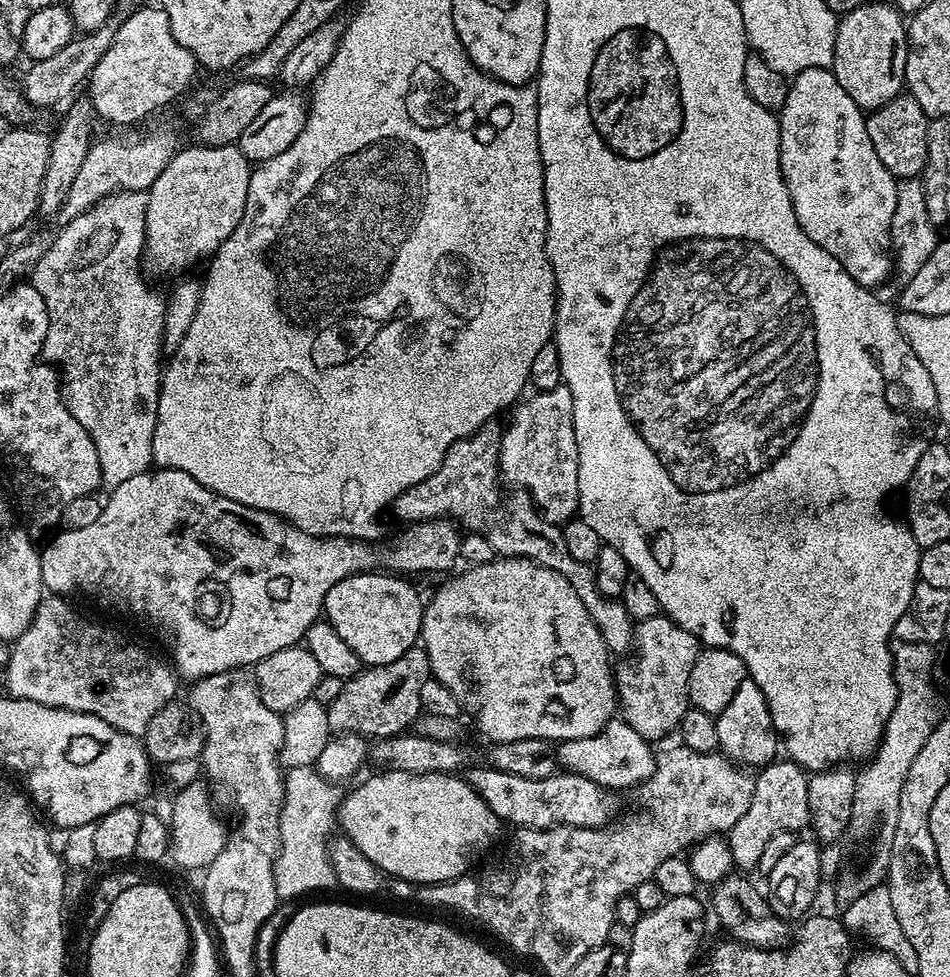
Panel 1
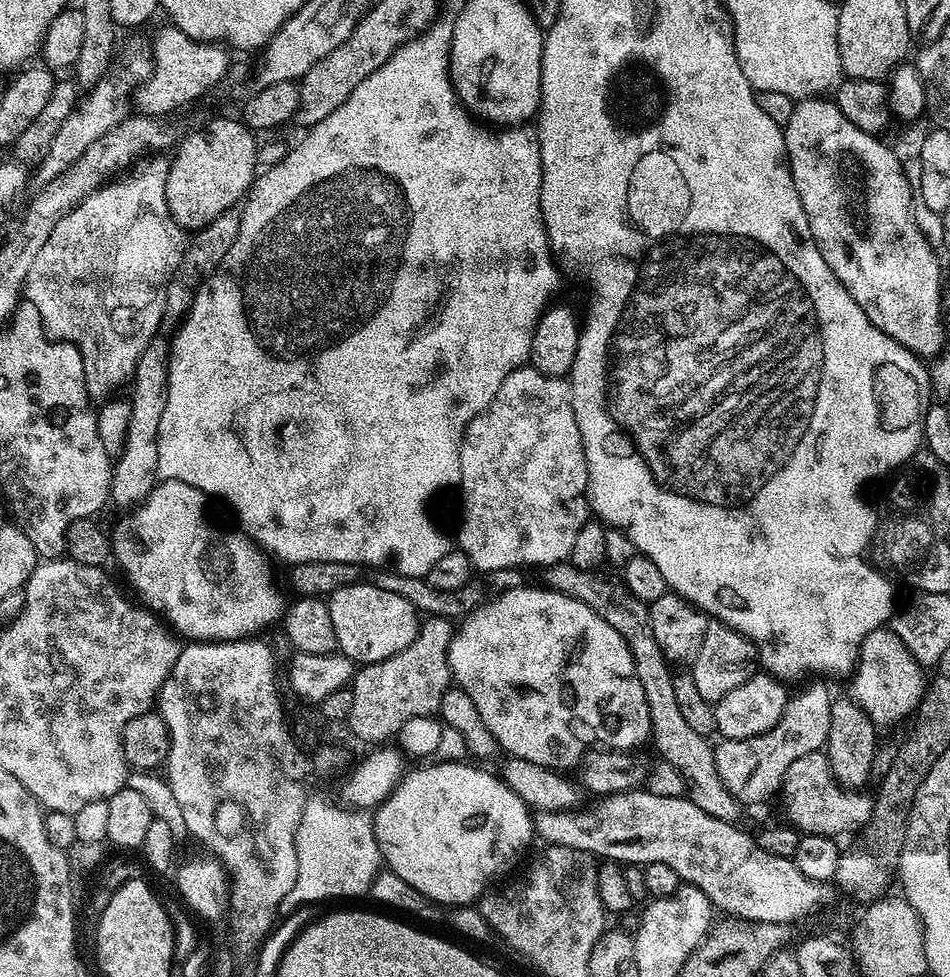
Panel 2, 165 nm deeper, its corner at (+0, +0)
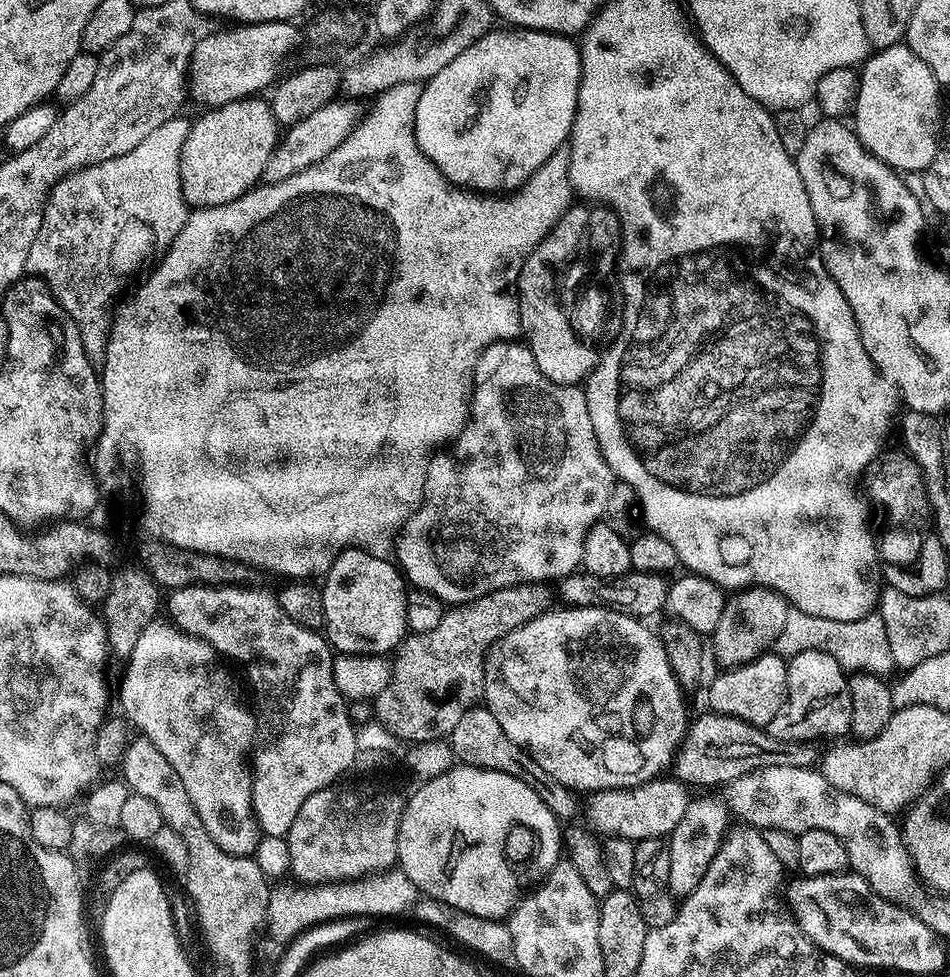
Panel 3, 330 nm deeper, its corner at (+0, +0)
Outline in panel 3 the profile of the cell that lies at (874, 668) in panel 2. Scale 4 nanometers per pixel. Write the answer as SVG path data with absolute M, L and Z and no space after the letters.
M789 607L786 626L782 626L782 634L778 634L774 652L775 655L791 658L802 650L822 650L830 654L830 658L834 658L834 662L838 662L838 666L842 666L848 674L866 672L870 676L888 678L896 668L890 654L890 638L886 638L886 626L879 614L857 620L831 620Z

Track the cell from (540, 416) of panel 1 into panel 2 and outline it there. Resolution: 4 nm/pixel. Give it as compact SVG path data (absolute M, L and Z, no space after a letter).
M531 366L515 368L502 382L502 390L490 402L488 409L478 414L464 432L462 446L460 447L460 525L454 532L454 540L460 551L464 552L472 563L473 569L480 574L491 574L503 568L523 569L524 564L542 564L541 566L555 566L565 563L574 550L574 538L578 538L578 530L588 523L590 516L587 511L575 512L572 507L576 500L583 501L588 491L588 463L582 446L582 434L578 430L578 422L574 418L572 405L572 386L567 379L558 376L547 376Z

